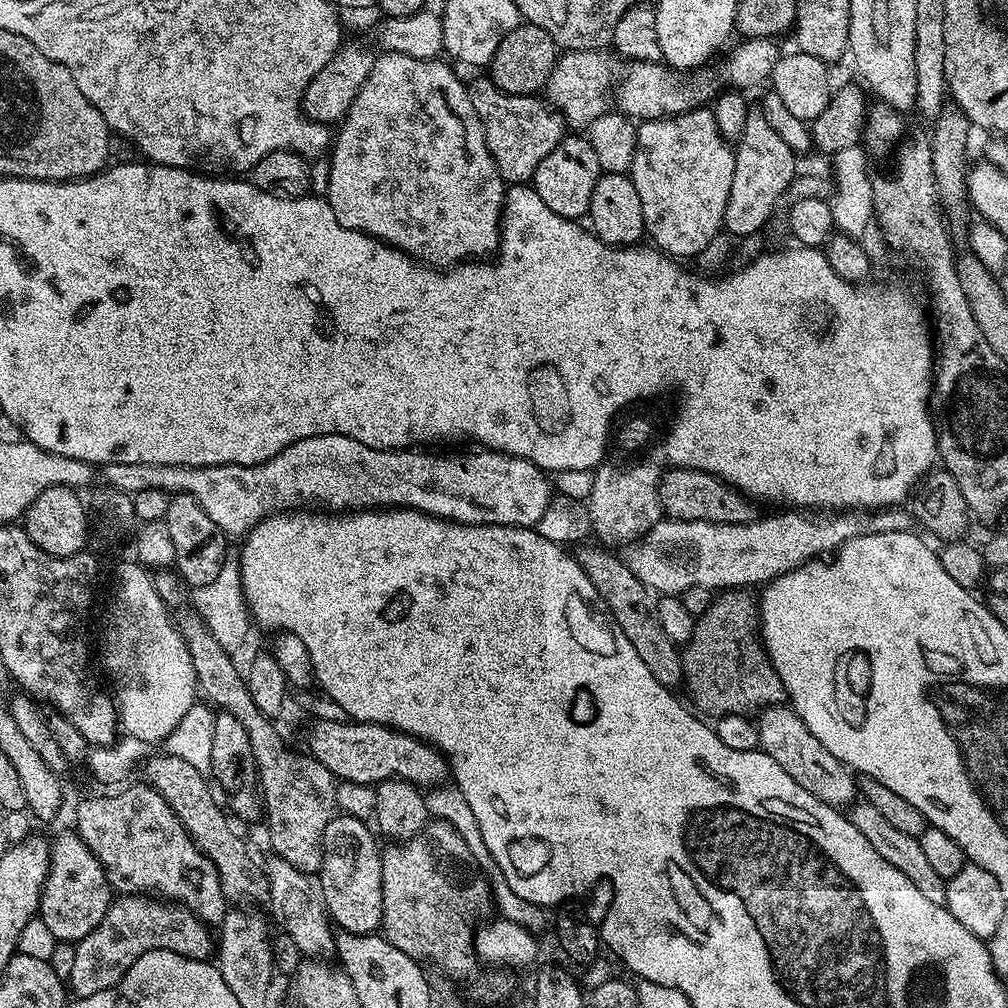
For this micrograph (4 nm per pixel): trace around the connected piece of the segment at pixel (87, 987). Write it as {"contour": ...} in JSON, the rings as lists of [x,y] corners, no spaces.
{"contour":[[[148,894],[121,895],[109,904],[98,926],[94,926],[86,938],[75,941],[74,966],[66,977],[67,987],[76,998],[113,988],[135,960],[150,950],[170,950],[186,958],[208,960],[214,952],[214,936],[208,932],[211,932],[209,925],[181,904]]]}

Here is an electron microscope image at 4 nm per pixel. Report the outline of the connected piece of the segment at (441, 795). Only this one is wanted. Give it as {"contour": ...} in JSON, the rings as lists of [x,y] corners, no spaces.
{"contour":[[[441,786],[436,789],[431,789],[425,793],[424,801],[429,817],[451,825],[453,831],[456,831],[464,840],[465,849],[468,854],[476,860],[477,864],[489,882],[490,892],[494,899],[494,904],[498,906],[497,912],[501,919],[514,922],[516,925],[521,925],[533,934],[540,934],[546,924],[547,913],[545,909],[538,907],[536,903],[526,901],[526,898],[521,898],[515,894],[514,890],[510,889],[510,884],[506,882],[505,875],[502,874],[500,867],[494,862],[493,856],[486,849],[485,843],[482,840],[482,834],[478,827],[478,820],[474,817],[474,812],[466,803],[460,791],[454,786]]]}

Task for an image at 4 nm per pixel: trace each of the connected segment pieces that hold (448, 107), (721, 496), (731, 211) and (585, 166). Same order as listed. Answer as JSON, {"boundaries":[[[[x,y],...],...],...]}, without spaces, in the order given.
{"boundaries":[[[[385,51],[373,59],[370,78],[366,78],[358,98],[354,98],[350,110],[339,125],[340,133],[338,131],[335,133],[328,160],[330,186],[326,199],[330,210],[334,210],[334,218],[338,218],[338,222],[342,222],[342,226],[364,232],[375,240],[381,240],[391,248],[397,248],[400,252],[411,256],[412,259],[419,260],[425,266],[447,270],[457,264],[475,261],[477,258],[491,257],[499,249],[500,221],[504,215],[506,185],[486,146],[486,134],[482,130],[482,122],[478,118],[478,114],[474,114],[474,106],[468,97],[465,81],[460,81],[452,73],[453,65],[451,63],[443,64],[441,60],[440,58],[419,60],[408,54],[390,51]]],[[[669,467],[660,477],[660,504],[667,519],[686,522],[714,522],[715,524],[748,524],[757,519],[757,505],[743,492],[725,484],[708,472],[693,468]]],[[[749,111],[744,136],[735,145],[734,151],[736,154],[734,182],[730,182],[730,198],[724,215],[724,228],[727,235],[732,238],[734,236],[752,236],[755,232],[762,231],[767,226],[768,219],[771,218],[772,211],[776,208],[776,203],[783,198],[784,192],[786,196],[798,176],[798,171],[796,172],[797,153],[792,152],[790,146],[786,146],[786,142],[782,142],[782,138],[778,138],[778,133],[774,131],[774,126],[770,126],[763,111]]],[[[568,134],[558,146],[554,146],[554,150],[550,150],[550,154],[546,154],[546,158],[542,158],[530,184],[536,189],[538,198],[542,198],[542,202],[554,210],[554,214],[562,214],[562,218],[567,220],[579,221],[588,215],[590,194],[594,194],[594,182],[598,182],[601,174],[594,146],[590,146],[583,135]]]]}

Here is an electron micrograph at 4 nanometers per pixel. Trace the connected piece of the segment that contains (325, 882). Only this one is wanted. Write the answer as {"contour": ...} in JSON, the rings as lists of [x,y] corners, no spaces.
{"contour":[[[337,814],[330,822],[326,822],[326,834],[322,834],[322,866],[318,873],[318,896],[324,902],[324,909],[328,911],[331,923],[341,932],[359,936],[379,933],[382,922],[382,848],[381,845],[376,845],[377,837],[373,829],[368,827],[365,821],[343,814]]]}

